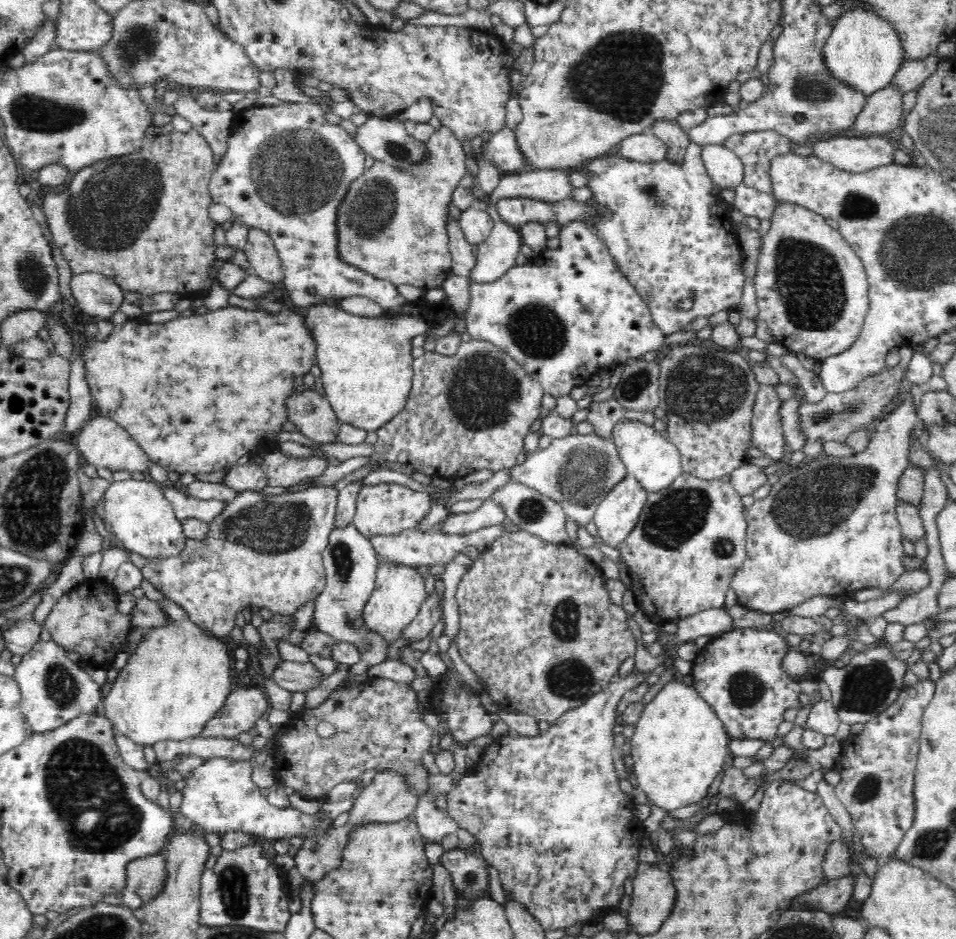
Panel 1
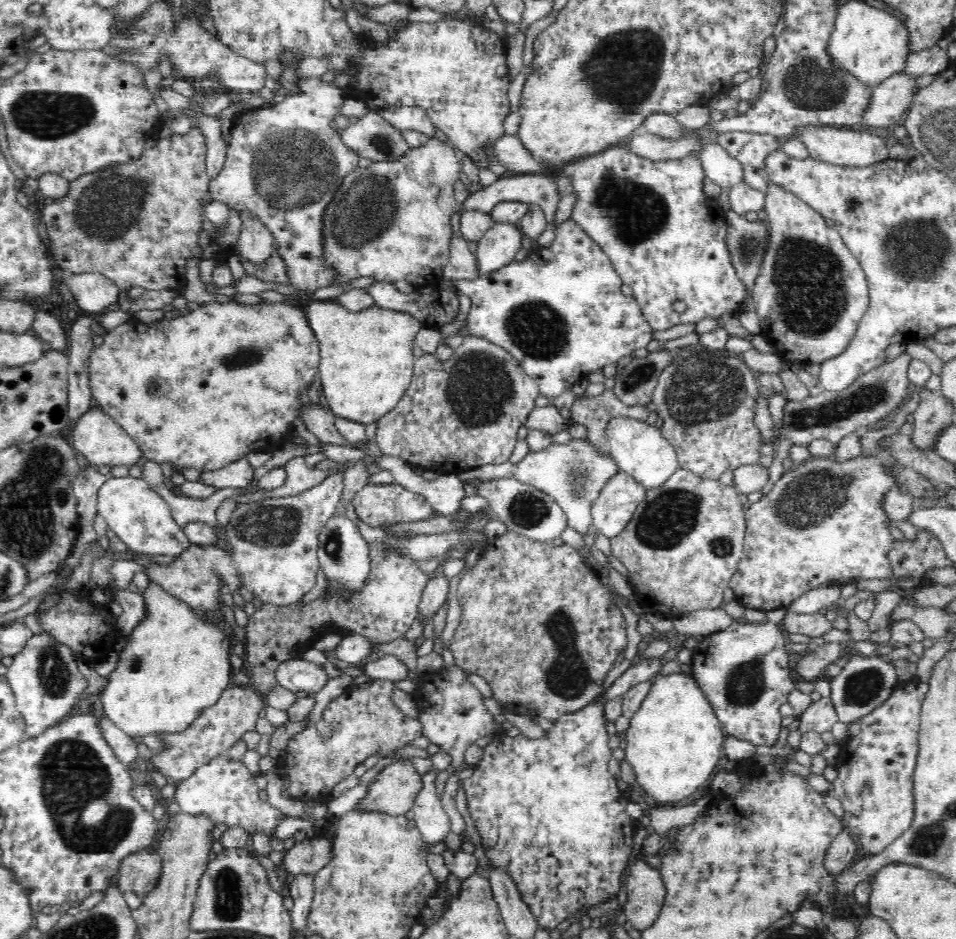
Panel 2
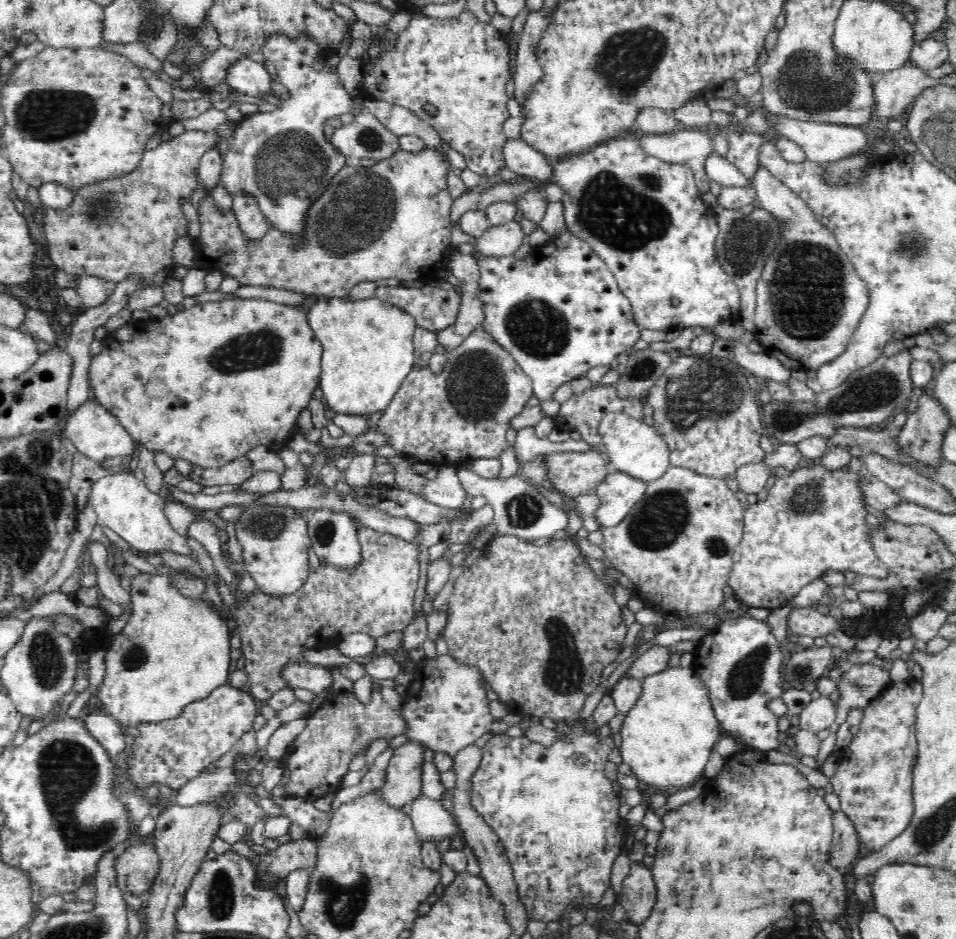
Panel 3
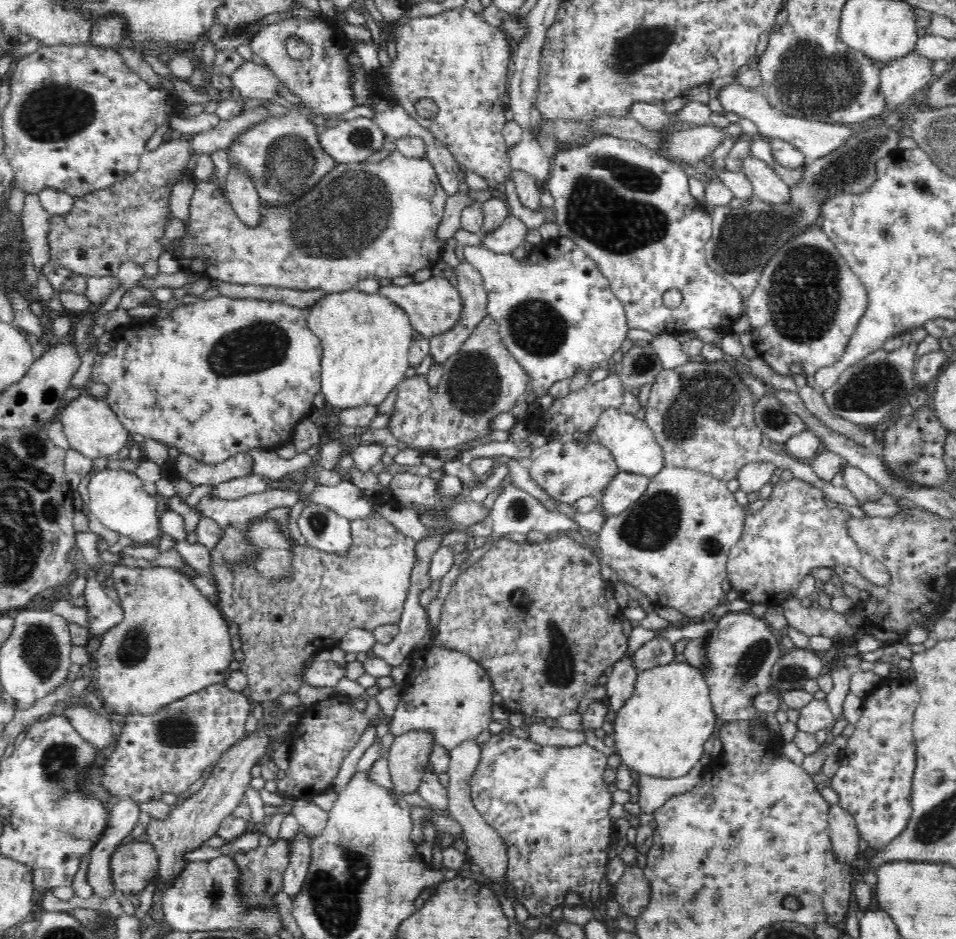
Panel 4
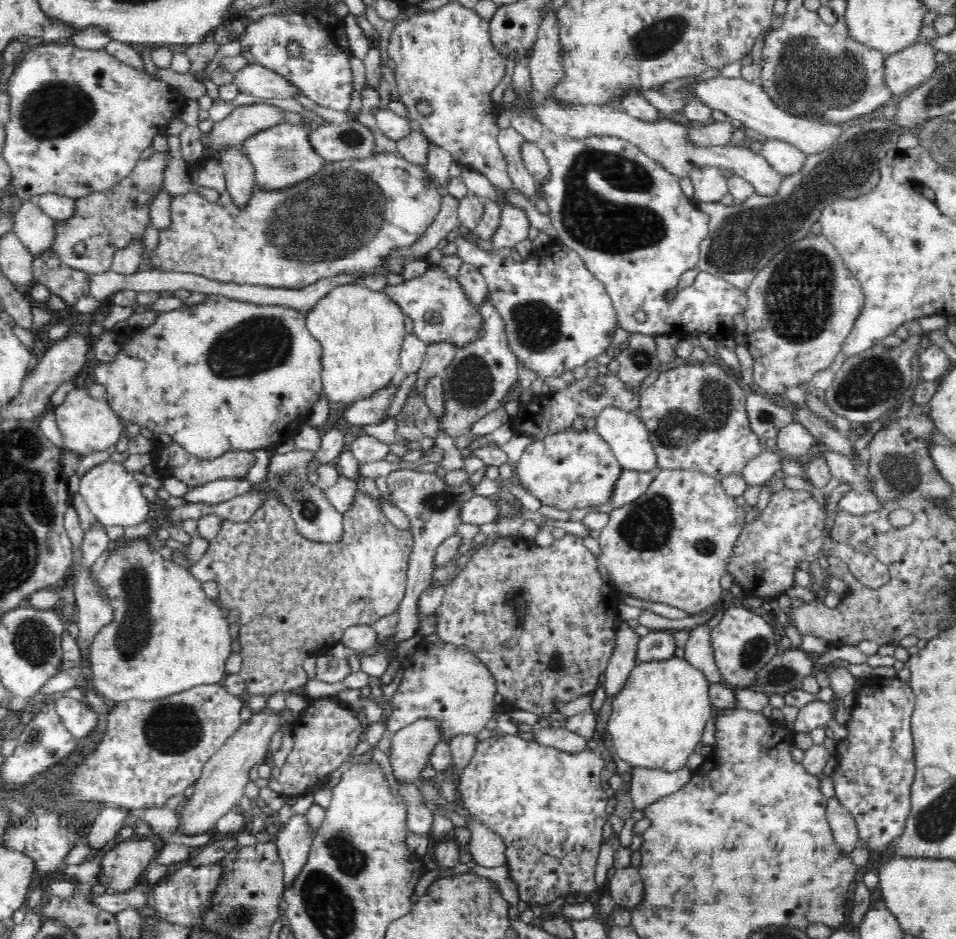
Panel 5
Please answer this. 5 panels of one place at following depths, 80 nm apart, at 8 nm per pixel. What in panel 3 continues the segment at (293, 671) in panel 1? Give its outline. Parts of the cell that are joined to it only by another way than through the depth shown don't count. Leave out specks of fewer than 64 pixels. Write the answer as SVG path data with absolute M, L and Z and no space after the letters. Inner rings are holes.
M308 661L288 664L282 673L290 681L291 688L304 688L314 694L325 692L334 682L330 667L316 666Z

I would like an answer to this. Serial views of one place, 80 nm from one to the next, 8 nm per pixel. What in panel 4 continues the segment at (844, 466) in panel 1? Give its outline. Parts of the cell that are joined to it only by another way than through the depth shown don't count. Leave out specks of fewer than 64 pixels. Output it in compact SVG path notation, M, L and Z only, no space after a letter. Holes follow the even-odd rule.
M797 478L790 481L780 480L773 486L771 496L760 510L756 513L748 511L742 537L730 550L726 559L727 578L742 599L751 604L776 607L789 596L796 596L800 581L814 568L853 566L866 582L874 586L884 586L890 580L888 567L883 562L862 552L854 541L848 539L845 520L851 517L850 514L839 508L830 508L824 502L824 498L822 490L803 480Z

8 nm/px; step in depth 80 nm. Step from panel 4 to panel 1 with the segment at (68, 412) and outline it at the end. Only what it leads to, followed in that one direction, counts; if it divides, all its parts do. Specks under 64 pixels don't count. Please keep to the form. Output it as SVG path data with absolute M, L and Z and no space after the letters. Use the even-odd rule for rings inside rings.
M94 413L79 428L78 434L73 438L72 444L79 450L79 454L97 468L107 468L112 472L128 471L140 472L145 475L150 468L150 460L138 443L118 423L110 417Z

